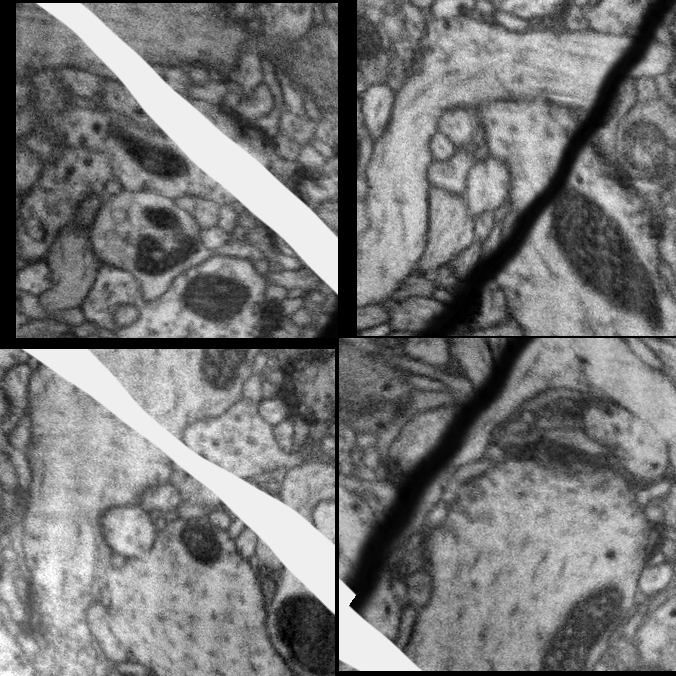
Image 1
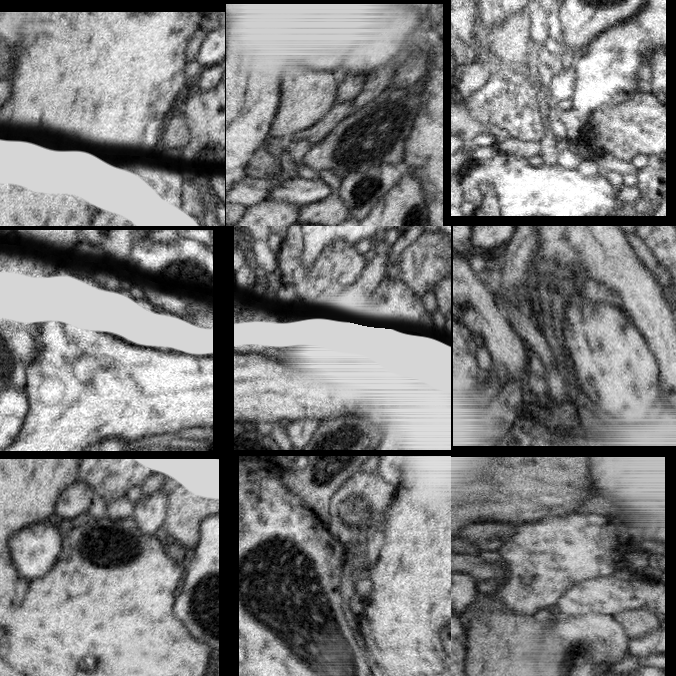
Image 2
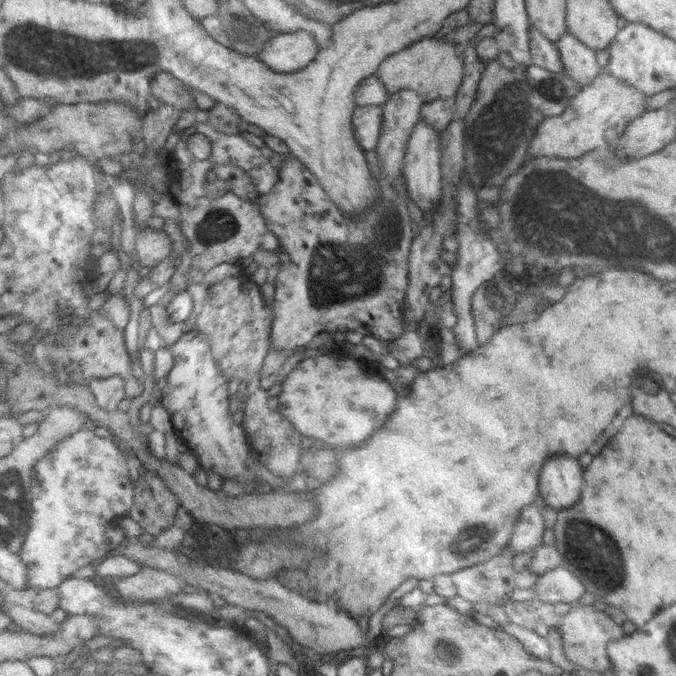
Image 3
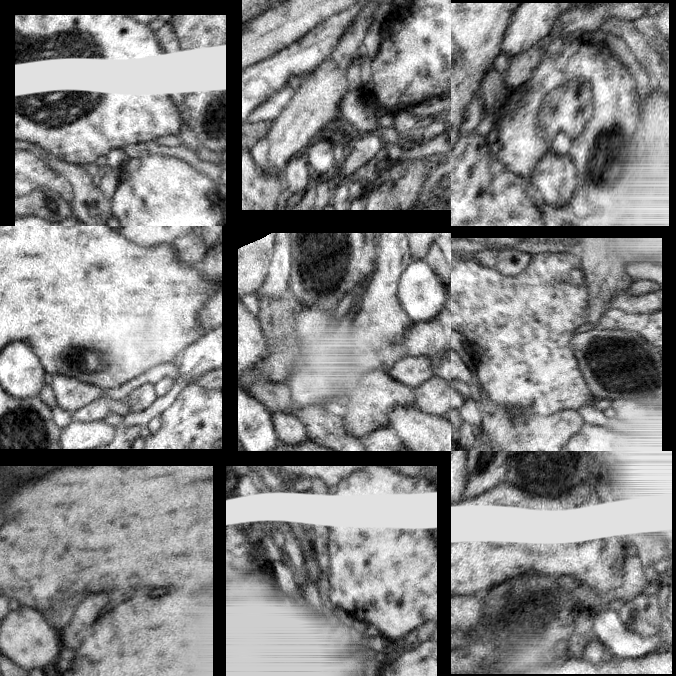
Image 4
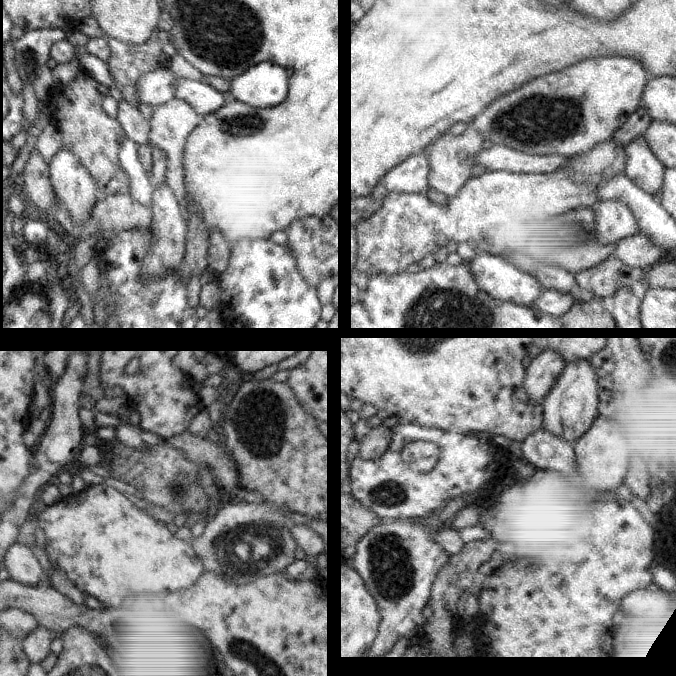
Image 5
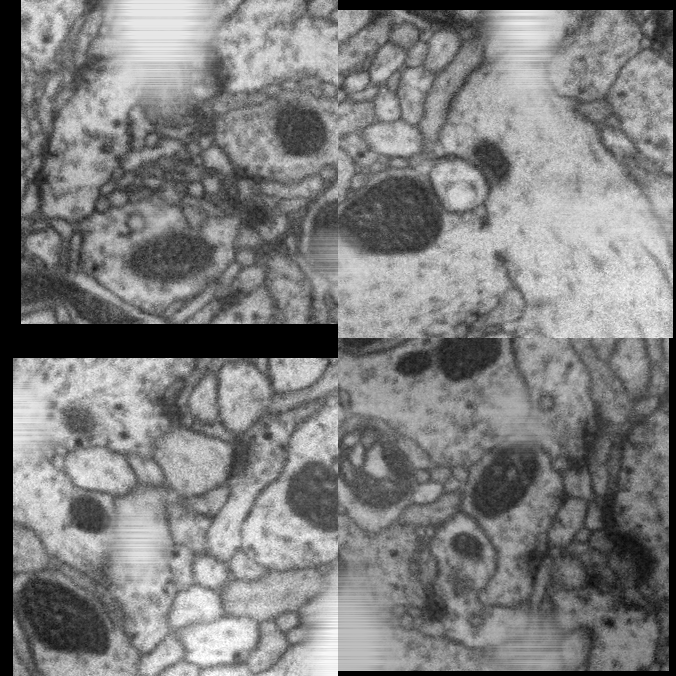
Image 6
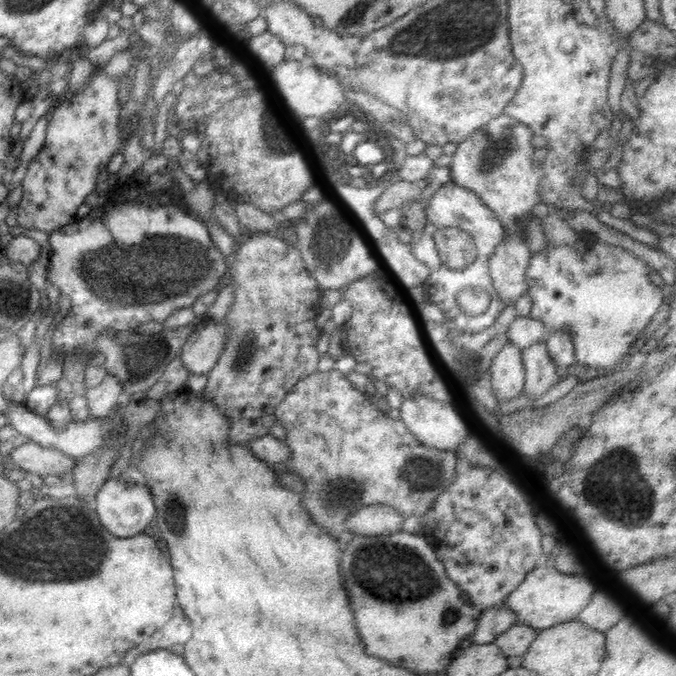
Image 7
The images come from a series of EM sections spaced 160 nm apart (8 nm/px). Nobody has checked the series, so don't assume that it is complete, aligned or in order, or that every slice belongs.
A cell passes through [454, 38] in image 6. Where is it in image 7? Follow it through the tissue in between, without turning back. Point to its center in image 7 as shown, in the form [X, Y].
[101, 400]

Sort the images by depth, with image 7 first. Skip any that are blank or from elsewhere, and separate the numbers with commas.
7, 6, 5, 4, 3, 2, 1

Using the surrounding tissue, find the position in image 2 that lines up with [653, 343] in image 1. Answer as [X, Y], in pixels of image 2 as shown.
[656, 237]

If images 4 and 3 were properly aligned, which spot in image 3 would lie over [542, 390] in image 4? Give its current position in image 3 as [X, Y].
[66, 365]

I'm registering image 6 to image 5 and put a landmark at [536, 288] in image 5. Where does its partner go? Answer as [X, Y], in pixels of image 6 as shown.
[150, 491]

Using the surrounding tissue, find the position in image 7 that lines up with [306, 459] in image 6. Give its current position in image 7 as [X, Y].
[608, 458]

